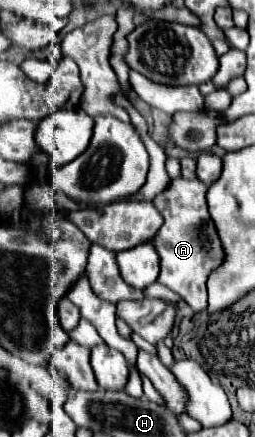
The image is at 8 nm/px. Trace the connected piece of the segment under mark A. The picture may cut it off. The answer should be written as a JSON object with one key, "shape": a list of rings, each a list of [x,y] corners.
{"shape":[[[171,179],[171,183],[153,199],[157,211],[163,217],[163,225],[155,237],[151,237],[151,245],[155,247],[159,255],[159,283],[167,289],[179,293],[185,301],[189,301],[189,289],[207,289],[207,279],[211,271],[223,265],[225,251],[221,245],[221,239],[217,235],[217,229],[209,217],[207,203],[205,203],[205,191],[207,187],[193,179]]]}

